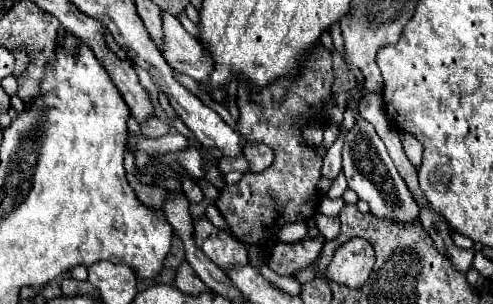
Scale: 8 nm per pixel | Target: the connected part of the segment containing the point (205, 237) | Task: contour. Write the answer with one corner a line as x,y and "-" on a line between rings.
199,220
199,226
195,226
193,236
195,236
195,244
201,248
201,252
213,264
217,264
223,272
231,270
233,266
249,264
247,248
237,238
215,228
211,222

